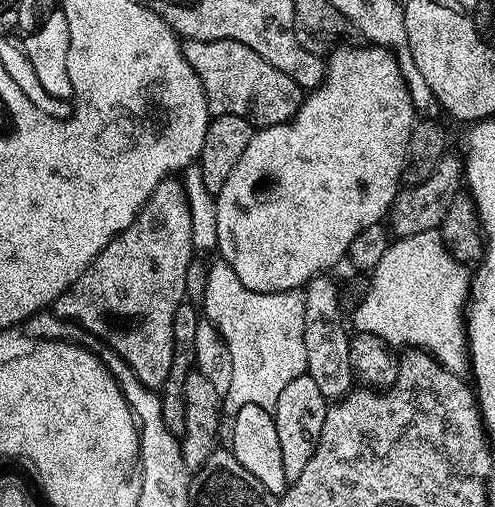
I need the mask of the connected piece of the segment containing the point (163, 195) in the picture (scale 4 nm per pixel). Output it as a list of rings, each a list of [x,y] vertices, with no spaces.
[[[174,177],[166,178],[161,184],[157,184],[157,188],[153,192],[153,196],[149,196],[149,200],[143,207],[139,209],[139,215],[133,220],[133,224],[125,232],[121,232],[115,237],[110,244],[107,245],[101,253],[95,257],[89,264],[89,268],[80,276],[71,288],[67,290],[55,302],[53,307],[54,313],[62,319],[68,319],[78,326],[82,326],[95,338],[99,338],[103,343],[110,346],[113,353],[121,360],[125,360],[128,368],[135,373],[137,380],[141,380],[141,384],[152,388],[162,388],[167,382],[167,377],[171,371],[171,365],[175,359],[175,341],[173,340],[173,312],[177,312],[177,308],[188,297],[186,288],[186,272],[193,264],[193,232],[190,228],[190,210],[186,200],[186,192],[183,190],[182,181],[176,180]]]

